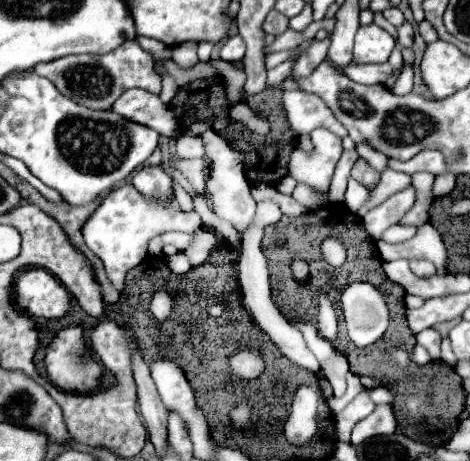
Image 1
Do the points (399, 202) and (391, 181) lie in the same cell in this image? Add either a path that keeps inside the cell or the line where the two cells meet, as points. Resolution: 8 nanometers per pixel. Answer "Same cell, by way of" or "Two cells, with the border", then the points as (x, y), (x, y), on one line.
Two cells, with the border (362, 218), (364, 218), (372, 209), (379, 207), (386, 199), (388, 199), (388, 197), (394, 195), (394, 193), (403, 191), (405, 188), (412, 186)

